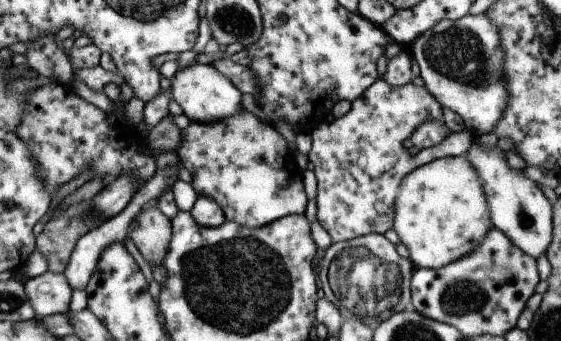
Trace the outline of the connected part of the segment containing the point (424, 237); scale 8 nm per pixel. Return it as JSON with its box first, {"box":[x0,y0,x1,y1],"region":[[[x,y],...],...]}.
{"box":[393,156,491,270],"region":[[[451,156],[435,159],[427,165],[421,165],[413,169],[401,181],[399,191],[396,195],[395,219],[393,220],[393,231],[397,233],[400,243],[407,248],[408,260],[414,268],[427,268],[436,270],[444,268],[445,265],[469,255],[487,231],[491,231],[491,215],[487,209],[487,199],[480,185],[479,177],[475,169],[469,165],[469,161],[461,156]]]}

